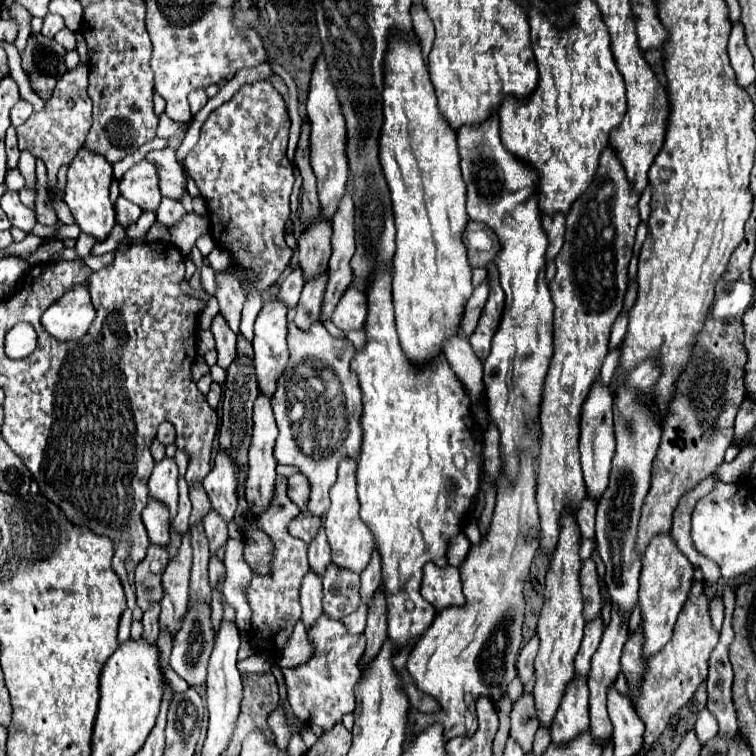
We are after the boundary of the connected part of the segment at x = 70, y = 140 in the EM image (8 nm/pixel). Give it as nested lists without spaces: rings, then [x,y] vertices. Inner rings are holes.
[[[79,63],[75,69],[67,69],[67,73],[57,81],[57,87],[53,89],[53,95],[45,103],[45,107],[17,127],[19,149],[29,151],[47,167],[47,191],[57,185],[59,167],[73,161],[73,157],[85,143],[85,135],[91,127],[91,99],[87,95],[87,75],[87,63]]]

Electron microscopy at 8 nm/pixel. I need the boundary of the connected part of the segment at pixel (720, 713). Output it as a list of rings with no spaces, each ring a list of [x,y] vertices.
[[[731,587],[723,589],[725,599],[723,629],[717,647],[711,653],[709,661],[709,679],[707,679],[707,693],[709,693],[709,711],[719,721],[719,733],[731,737],[737,731],[737,714],[731,703],[731,683],[733,683],[733,669],[729,663],[729,645],[733,643],[733,609],[735,609],[735,591]]]

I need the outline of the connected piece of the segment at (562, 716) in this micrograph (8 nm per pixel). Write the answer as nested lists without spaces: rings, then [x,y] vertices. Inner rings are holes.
[[[575,675],[565,687],[563,701],[551,723],[553,743],[565,743],[589,727],[589,689],[587,677]]]

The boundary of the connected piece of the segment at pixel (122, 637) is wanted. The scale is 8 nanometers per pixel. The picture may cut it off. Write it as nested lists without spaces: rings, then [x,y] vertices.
[[[127,609],[121,615],[121,621],[119,621],[119,643],[129,641],[129,629],[131,629],[131,609]]]

